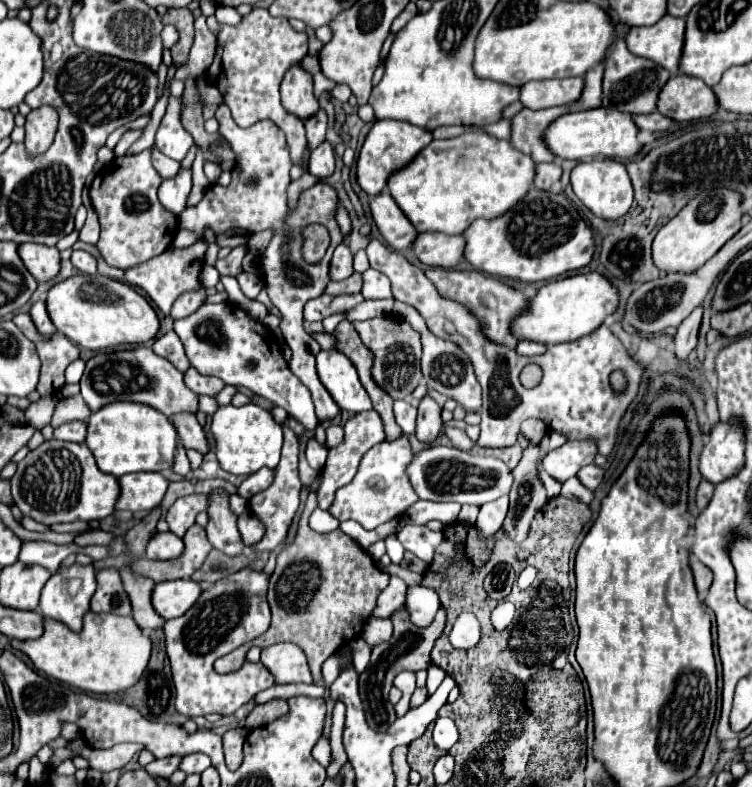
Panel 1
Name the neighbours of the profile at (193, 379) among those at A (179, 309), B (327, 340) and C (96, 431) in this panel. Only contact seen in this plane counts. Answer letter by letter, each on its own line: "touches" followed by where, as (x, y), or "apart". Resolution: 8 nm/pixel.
A: apart
B: apart
C: apart

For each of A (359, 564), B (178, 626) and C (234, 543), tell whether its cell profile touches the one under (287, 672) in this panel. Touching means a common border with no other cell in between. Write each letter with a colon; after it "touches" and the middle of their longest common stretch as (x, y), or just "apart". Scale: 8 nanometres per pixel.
A: touches (299, 648)
B: touches (268, 671)
C: apart

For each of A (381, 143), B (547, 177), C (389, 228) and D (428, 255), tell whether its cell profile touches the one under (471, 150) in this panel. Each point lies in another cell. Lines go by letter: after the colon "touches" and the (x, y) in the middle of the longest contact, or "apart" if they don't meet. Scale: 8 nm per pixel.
A: touches (407, 164)
B: touches (535, 174)
C: touches (402, 211)
D: touches (440, 232)

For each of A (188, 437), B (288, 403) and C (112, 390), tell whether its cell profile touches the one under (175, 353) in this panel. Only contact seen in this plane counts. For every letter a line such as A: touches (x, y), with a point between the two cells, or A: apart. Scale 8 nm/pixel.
A: apart
B: touches (184, 350)
C: touches (165, 359)

